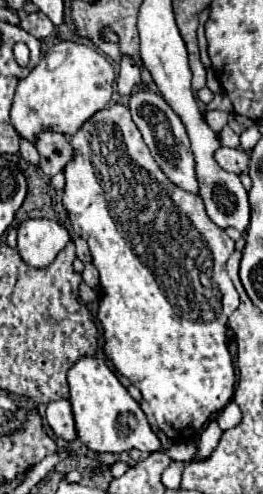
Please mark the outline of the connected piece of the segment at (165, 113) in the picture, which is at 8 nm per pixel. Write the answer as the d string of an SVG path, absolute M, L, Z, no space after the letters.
M136 90L130 96L130 112L132 118L150 148L152 158L158 162L160 170L174 182L178 188L198 194L198 180L196 180L196 170L194 170L194 154L190 150L190 140L186 134L186 128L178 114L164 102L164 98L152 90Z

